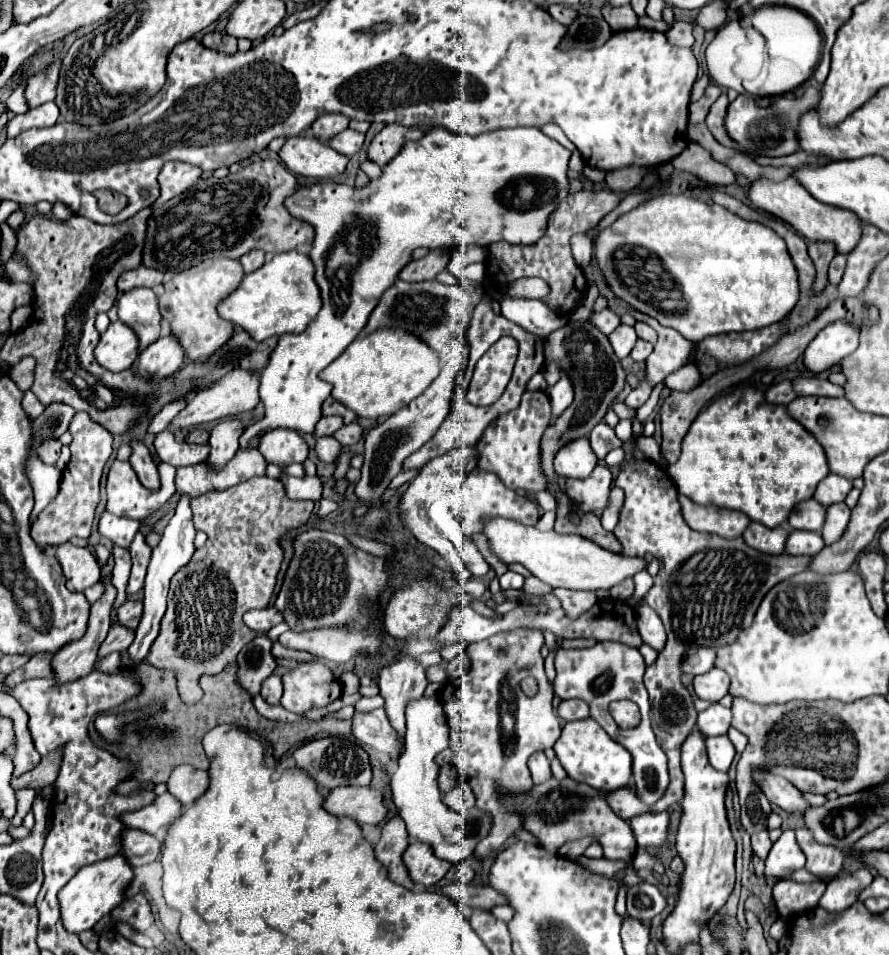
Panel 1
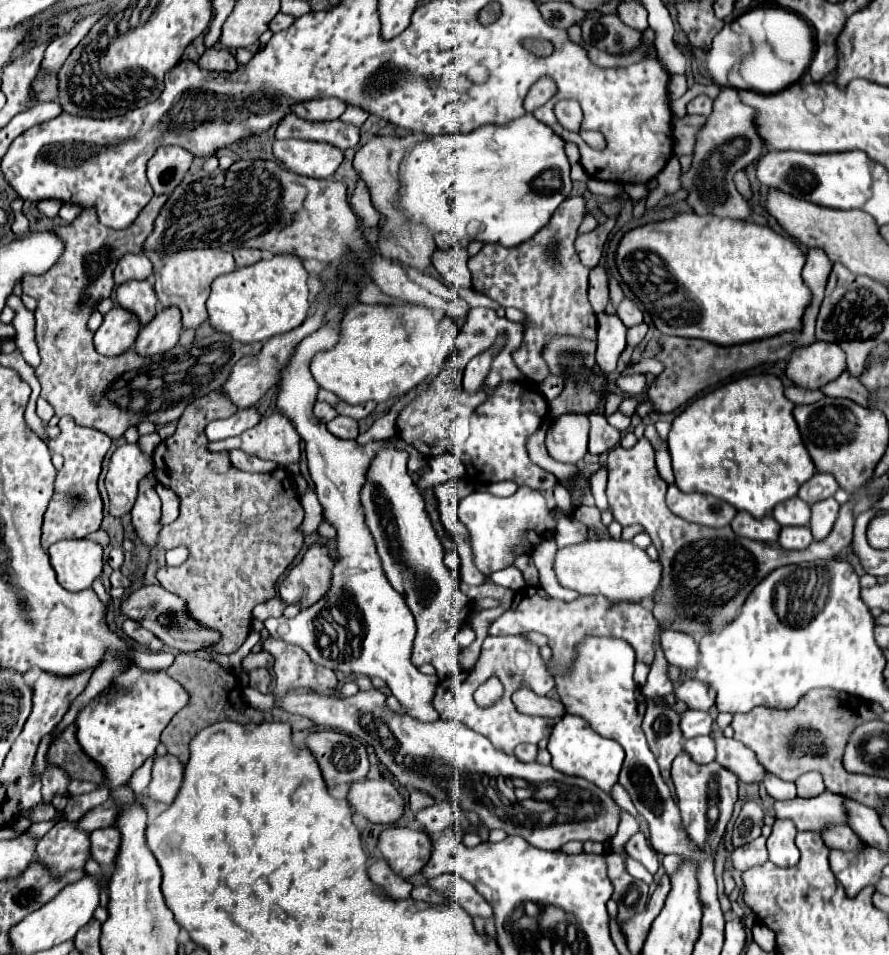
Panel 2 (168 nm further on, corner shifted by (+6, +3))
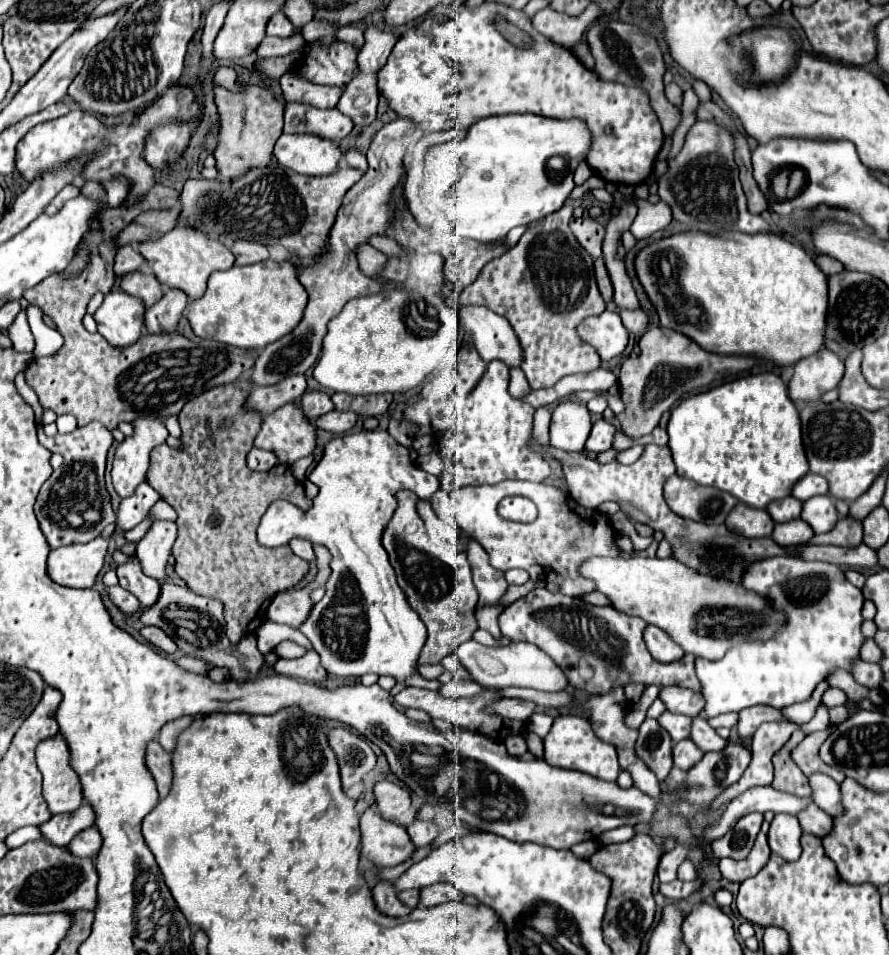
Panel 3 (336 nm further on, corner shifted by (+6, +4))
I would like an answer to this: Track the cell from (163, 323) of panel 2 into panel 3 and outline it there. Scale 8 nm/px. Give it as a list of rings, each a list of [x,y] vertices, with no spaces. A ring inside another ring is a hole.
[[[167,289],[165,295],[153,307],[149,307],[145,313],[147,331],[149,333],[175,331],[185,305],[187,305],[187,295],[183,291]]]

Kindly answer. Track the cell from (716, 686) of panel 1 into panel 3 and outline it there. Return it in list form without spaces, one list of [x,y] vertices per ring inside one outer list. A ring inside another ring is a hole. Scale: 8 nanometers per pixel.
[[[661,687],[659,699],[665,703],[667,711],[689,717],[699,715],[705,705],[701,693],[691,693],[689,689],[679,689],[679,687]]]

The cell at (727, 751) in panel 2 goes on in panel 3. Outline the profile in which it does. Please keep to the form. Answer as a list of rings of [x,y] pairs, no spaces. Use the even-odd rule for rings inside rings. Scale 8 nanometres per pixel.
[[[693,717],[689,739],[695,741],[701,751],[719,751],[723,749],[723,745],[727,745],[727,741],[721,739],[703,717]]]

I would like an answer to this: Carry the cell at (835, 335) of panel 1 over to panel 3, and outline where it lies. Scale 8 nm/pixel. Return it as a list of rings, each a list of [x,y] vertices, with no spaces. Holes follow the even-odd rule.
[[[829,349],[801,359],[799,363],[795,363],[795,373],[789,381],[789,399],[793,403],[821,399],[823,393],[839,385],[843,371],[843,361]]]

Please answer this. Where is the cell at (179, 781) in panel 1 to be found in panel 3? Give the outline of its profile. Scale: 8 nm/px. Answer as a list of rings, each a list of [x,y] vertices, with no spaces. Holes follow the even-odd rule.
[[[149,741],[145,751],[145,765],[151,771],[159,797],[163,799],[171,787],[171,755],[159,745],[159,741]]]

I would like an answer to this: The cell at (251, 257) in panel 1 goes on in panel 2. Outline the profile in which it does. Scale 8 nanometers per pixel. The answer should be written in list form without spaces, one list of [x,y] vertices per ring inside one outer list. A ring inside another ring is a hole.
[[[239,248],[233,252],[233,258],[235,258],[235,264],[241,268],[241,266],[251,266],[255,262],[261,260],[261,250],[253,250],[253,248]]]

